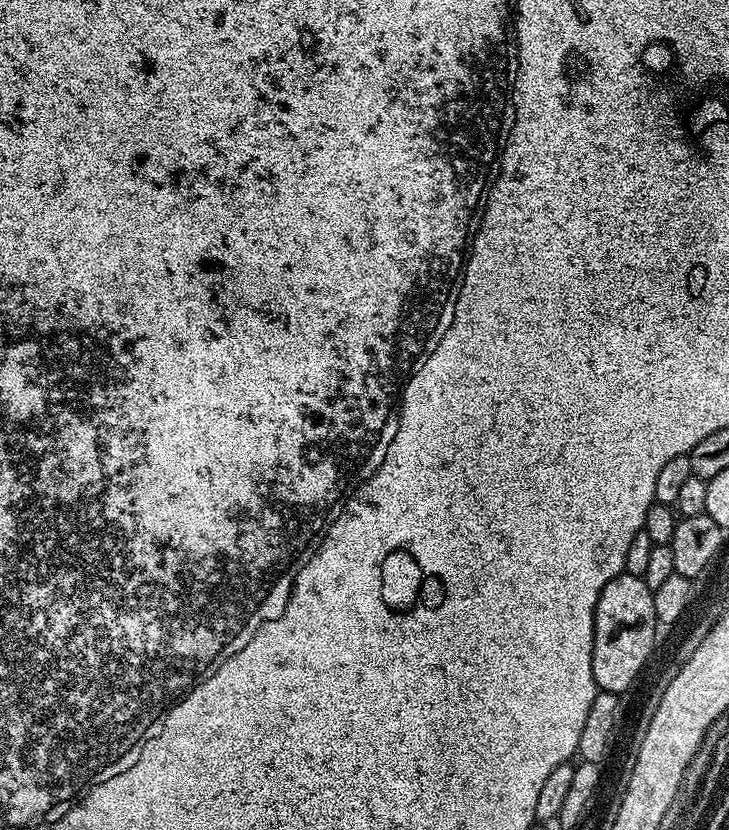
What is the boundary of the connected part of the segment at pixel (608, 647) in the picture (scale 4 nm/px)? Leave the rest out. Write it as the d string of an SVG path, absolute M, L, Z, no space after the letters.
M621 574L606 582L596 603L592 643L592 669L599 691L624 694L647 666L652 647L656 644L658 629L653 591L650 586L646 586L643 576Z

